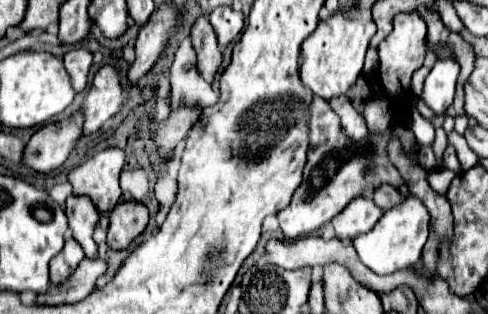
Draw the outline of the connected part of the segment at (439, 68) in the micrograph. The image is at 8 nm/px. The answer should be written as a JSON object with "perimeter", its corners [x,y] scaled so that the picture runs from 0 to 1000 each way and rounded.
{"perimeter":[[[898,191],[869,261],[865,318],[889,363],[910,363],[930,325],[943,210],[934,191]]]}

